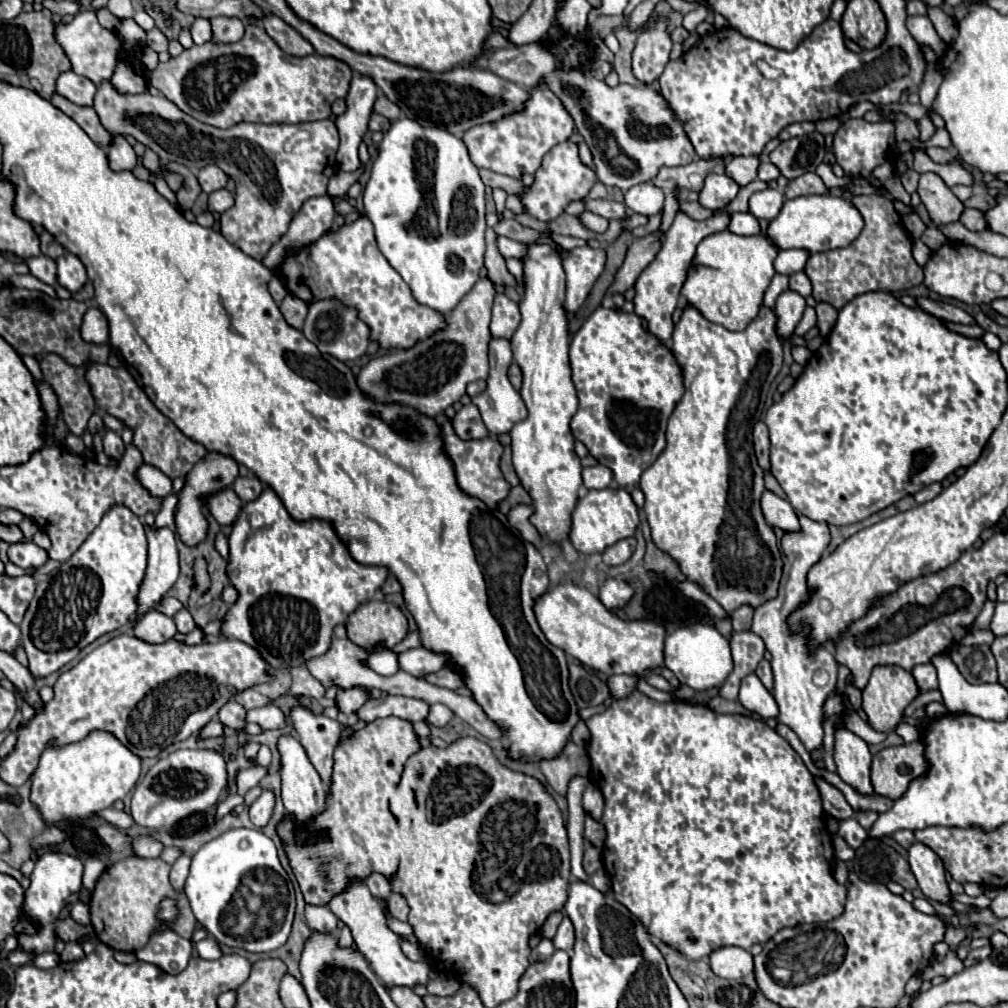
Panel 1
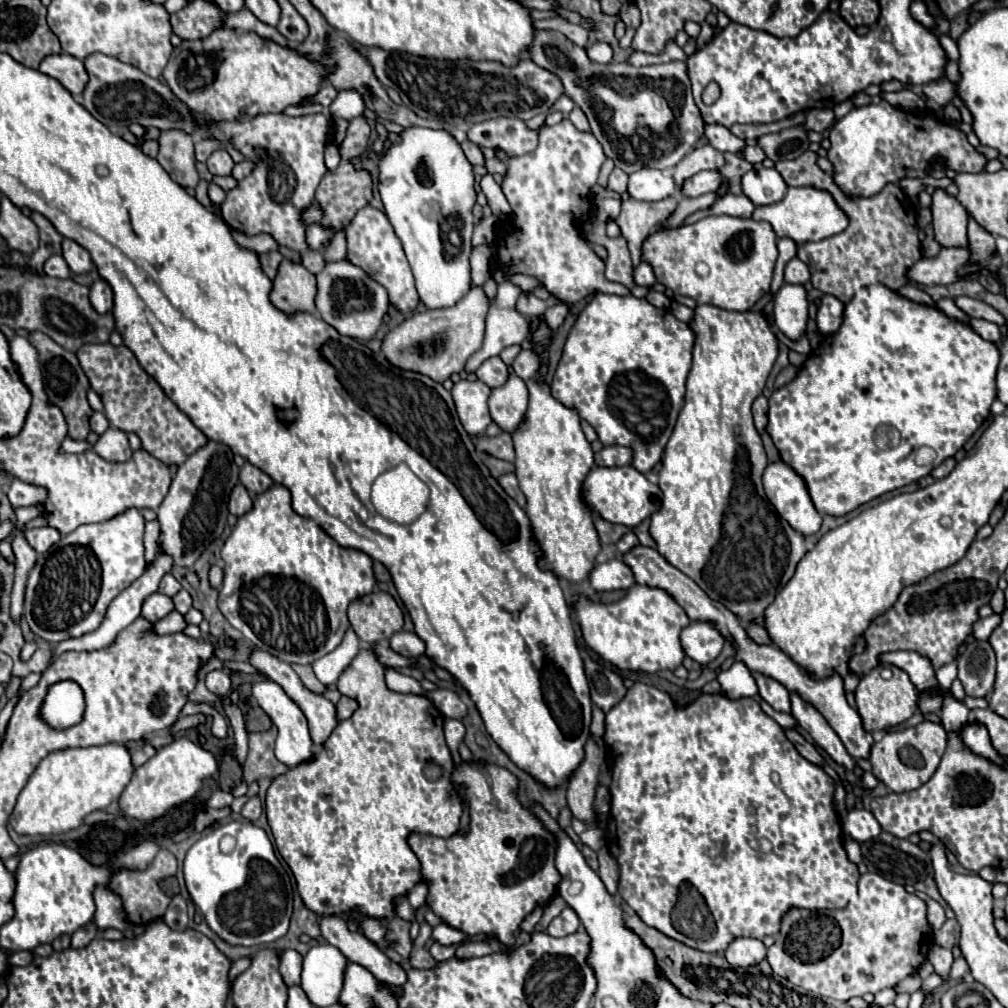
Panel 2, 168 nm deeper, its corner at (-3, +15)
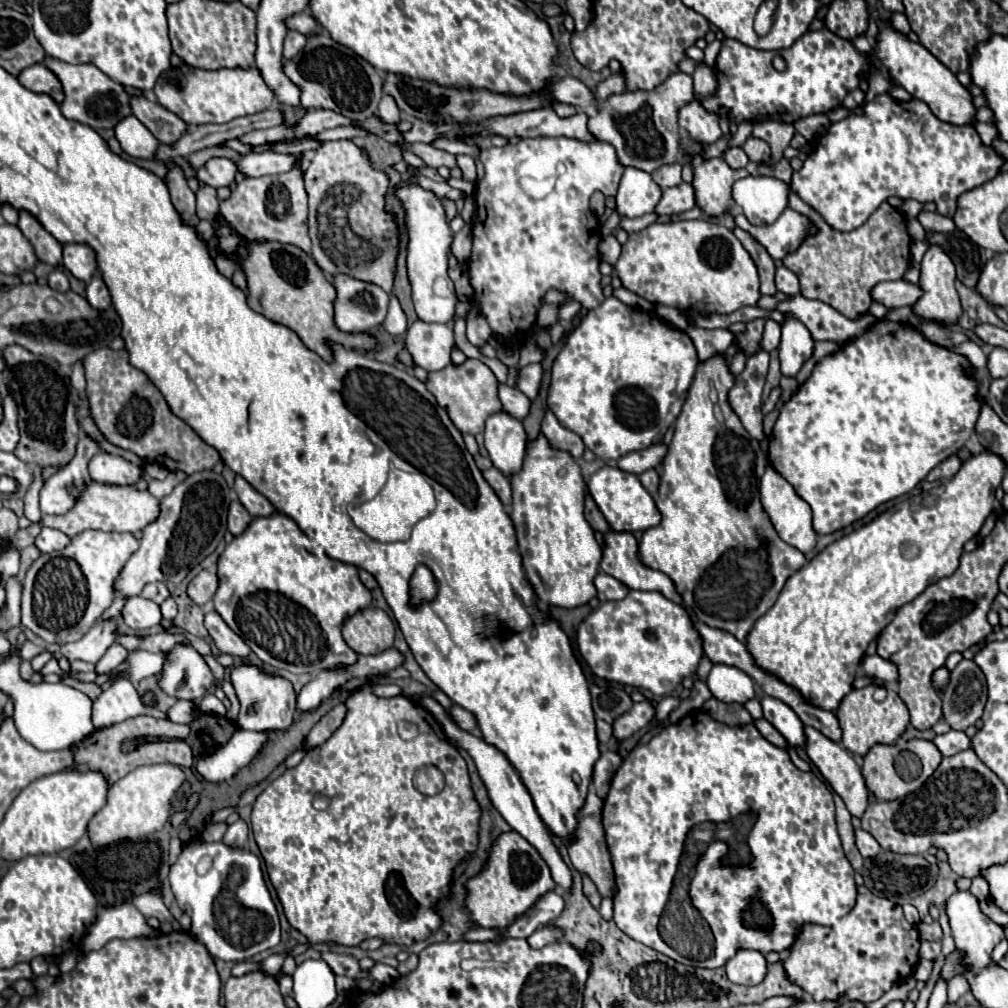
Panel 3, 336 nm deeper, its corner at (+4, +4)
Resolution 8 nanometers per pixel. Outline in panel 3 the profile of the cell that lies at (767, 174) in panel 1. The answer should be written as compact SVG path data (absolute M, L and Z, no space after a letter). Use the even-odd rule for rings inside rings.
M730 147L730 149L724 153L724 159L726 159L726 163L728 163L732 169L740 169L740 167L746 167L746 165L748 165L748 157L746 157L746 153L744 153L740 147Z

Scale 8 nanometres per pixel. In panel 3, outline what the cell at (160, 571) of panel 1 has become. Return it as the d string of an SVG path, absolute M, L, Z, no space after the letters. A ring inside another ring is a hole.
M122 617L114 621L100 621L82 639L62 645L60 651L68 661L82 659L86 663L96 663L106 653L106 649L114 643L114 633L118 631L120 625L122 625Z

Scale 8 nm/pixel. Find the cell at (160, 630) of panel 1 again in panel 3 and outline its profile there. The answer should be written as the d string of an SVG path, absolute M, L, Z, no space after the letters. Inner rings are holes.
M138 595L138 597L130 597L126 601L126 605L122 609L122 619L124 619L124 625L128 625L130 629L142 631L152 625L158 625L162 621L162 613L156 603Z

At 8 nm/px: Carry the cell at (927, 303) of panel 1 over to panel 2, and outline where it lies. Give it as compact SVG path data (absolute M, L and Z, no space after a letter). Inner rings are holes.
M957 296L955 298L955 304L971 318L983 318L983 320L989 320L989 322L995 322L999 326L1005 324L1005 318L995 310L991 308L989 304L985 304L983 300L977 300L977 298L969 298L969 296Z

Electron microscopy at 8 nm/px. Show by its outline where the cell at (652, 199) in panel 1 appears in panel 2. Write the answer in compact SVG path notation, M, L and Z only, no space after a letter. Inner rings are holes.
M643 168L629 176L629 194L635 200L657 202L657 200L675 196L677 188L669 172L655 170L655 168Z

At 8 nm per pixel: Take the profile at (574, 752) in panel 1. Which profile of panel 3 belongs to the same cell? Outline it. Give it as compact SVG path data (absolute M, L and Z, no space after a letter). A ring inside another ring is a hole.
M582 817L574 833L574 843L568 845L574 869L586 875L598 889L600 897L614 897L614 869L604 839L600 817Z

